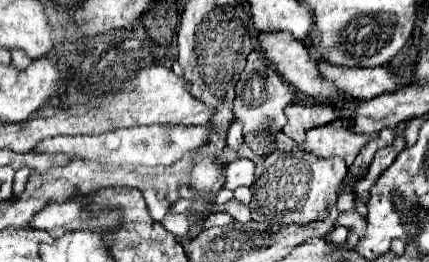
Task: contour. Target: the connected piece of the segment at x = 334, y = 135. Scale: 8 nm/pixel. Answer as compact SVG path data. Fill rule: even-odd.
M334 120L332 124L310 128L302 144L296 144L300 150L310 152L318 158L340 156L346 164L354 162L358 150L364 142L374 138L376 134L354 134L348 130L346 120Z

